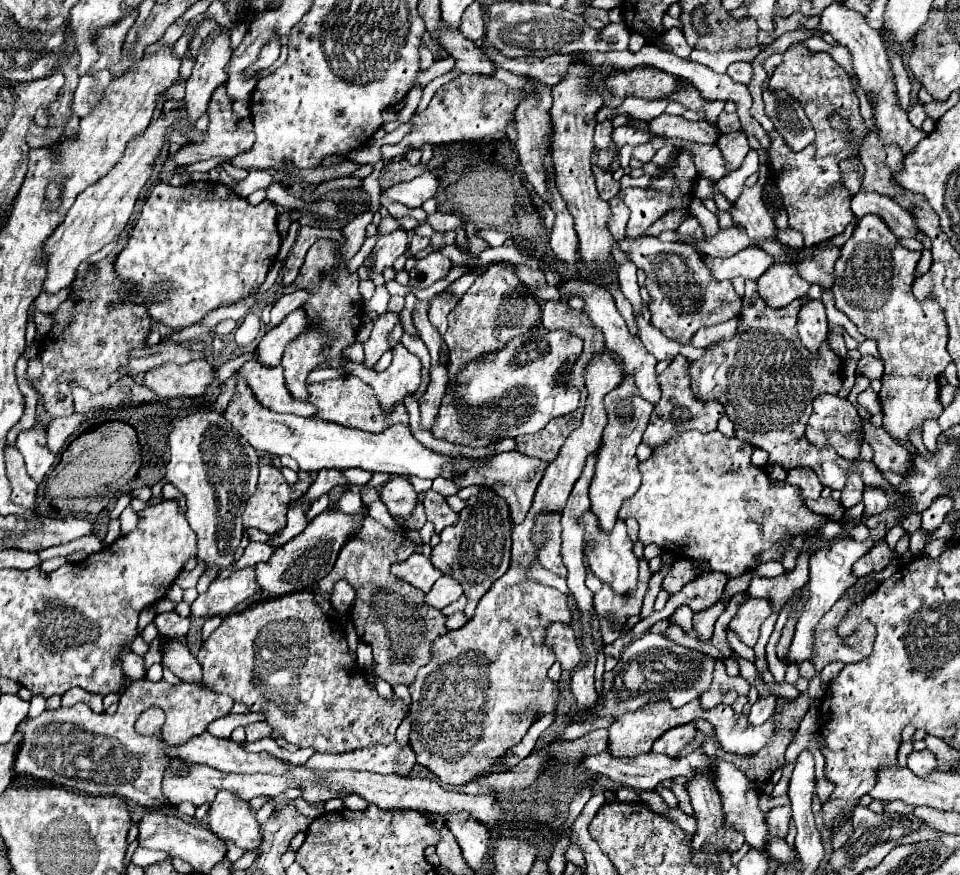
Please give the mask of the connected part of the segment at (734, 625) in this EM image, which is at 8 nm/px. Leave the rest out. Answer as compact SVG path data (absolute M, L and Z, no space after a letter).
M749 598L733 616L733 620L729 622L729 628L741 638L741 642L753 648L759 638L759 628L763 620L767 620L771 614L773 614L773 608L769 600Z

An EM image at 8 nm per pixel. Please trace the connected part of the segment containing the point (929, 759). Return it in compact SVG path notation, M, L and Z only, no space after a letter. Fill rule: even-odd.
M923 750L923 752L911 752L909 760L907 760L907 766L913 774L917 776L927 776L931 772L937 770L937 758L929 752L929 750Z

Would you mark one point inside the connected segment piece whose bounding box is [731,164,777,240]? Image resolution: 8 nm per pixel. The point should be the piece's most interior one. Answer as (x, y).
(749, 210)

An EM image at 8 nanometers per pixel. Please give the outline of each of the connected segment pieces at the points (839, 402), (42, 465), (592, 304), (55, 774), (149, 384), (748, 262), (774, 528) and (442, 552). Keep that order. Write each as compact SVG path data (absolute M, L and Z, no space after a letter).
M831 394L817 396L812 405L813 411L806 424L807 439L819 449L831 446L841 458L857 460L863 436L859 430L859 416L855 407L847 399Z
M37 420L33 424L33 428L19 432L17 436L17 448L25 458L25 466L29 476L35 482L41 482L43 476L49 472L55 456L53 452L47 448L47 434L43 432L45 424L41 420Z
M565 282L565 284L559 284L557 290L561 292L561 300L559 300L559 302L565 304L569 310L571 310L571 304L569 304L571 296L577 296L577 298L581 298L581 300L585 302L579 312L583 312L583 314L591 320L591 324L605 334L605 346L607 346L607 350L611 352L611 356L617 356L617 358L621 360L623 376L631 376L631 378L635 380L639 392L641 392L649 402L655 404L655 402L659 400L659 396L661 396L661 390L659 390L659 384L657 384L657 374L655 374L655 364L657 364L657 360L645 350L645 346L641 344L641 340L629 332L629 328L627 328L623 316L619 314L617 306L615 306L615 300L613 300L611 292L609 292L609 290L603 292L601 286L591 284L591 282Z
M165 680L131 682L119 700L119 708L113 716L101 712L95 714L87 704L79 702L71 708L45 710L41 716L27 718L19 724L23 732L23 744L15 756L15 772L27 774L37 780L55 782L67 788L77 788L89 794L115 794L131 798L147 808L161 808L167 800L161 794L161 780L169 764L169 756L161 750L159 742L151 736L139 736L133 728L137 716L149 706L159 706L165 712L163 738L167 744L183 744L193 734L205 732L205 726L229 714L233 700L227 694L215 694L201 684L173 686Z
M191 360L187 364L165 362L143 374L143 386L155 390L161 398L205 394L205 388L213 382L213 366L207 360Z
M743 248L743 252L737 252L729 258L705 256L703 262L715 280L733 280L737 276L745 280L757 280L771 266L773 260L759 248Z
M691 430L691 432L683 432L683 434L675 436L675 438L671 438L665 446L655 448L655 450L653 450L653 456L651 456L649 460L645 460L645 462L639 464L643 482L641 482L639 490L635 492L635 496L631 498L631 502L625 502L625 504L621 506L619 518L621 518L621 520L635 518L635 520L639 522L639 542L641 542L643 546L657 544L657 546L661 546L663 550L671 550L671 552L677 554L679 558L707 562L707 564L711 566L713 572L723 572L723 574L729 576L729 578L741 576L741 574L745 574L747 570L751 570L753 566L763 564L763 562L771 562L771 560L781 562L783 556L787 554L787 550L793 546L793 542L795 542L797 538L801 538L801 536L809 536L809 538L813 538L815 542L825 542L825 544L831 544L831 542L835 542L835 540L839 540L839 538L845 536L845 528L843 528L841 522L835 522L835 520L829 520L829 518L825 520L823 516L811 512L811 510L803 504L799 486L791 486L791 484L783 484L783 482L773 484L773 482L769 480L769 476L765 474L763 468L757 468L755 464L751 464L751 450L753 450L751 444L741 442L741 440L737 440L737 438L727 438L727 436L723 436L719 430L709 432L709 434L701 434L701 432L697 432L697 430Z
M481 486L481 492L467 500L467 506L459 512L457 524L441 532L441 542L431 552L433 566L439 568L443 574L453 576L463 586L463 592L469 598L463 610L467 618L475 614L479 600L491 588L491 584L507 572L509 558L511 558L509 504L503 502L501 496L495 496L495 492L491 492L491 488L487 486Z

